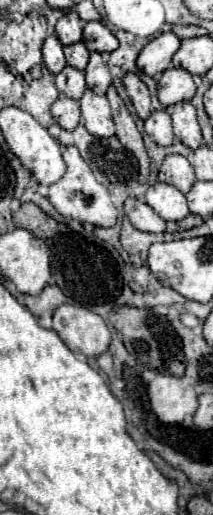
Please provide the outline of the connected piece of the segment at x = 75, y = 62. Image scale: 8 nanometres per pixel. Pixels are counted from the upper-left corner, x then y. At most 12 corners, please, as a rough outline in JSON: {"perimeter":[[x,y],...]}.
{"perimeter":[[82,41],[66,45],[70,67],[84,71],[90,51]]}

